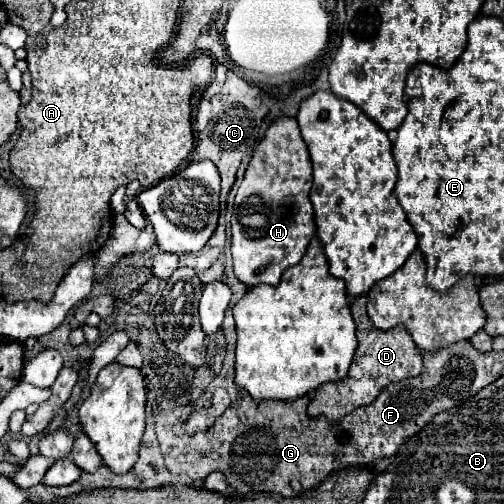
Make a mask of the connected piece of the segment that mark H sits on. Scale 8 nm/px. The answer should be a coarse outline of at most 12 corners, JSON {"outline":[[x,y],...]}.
{"outline":[[280,116],[232,214],[234,274],[278,284],[316,234],[312,162]]}

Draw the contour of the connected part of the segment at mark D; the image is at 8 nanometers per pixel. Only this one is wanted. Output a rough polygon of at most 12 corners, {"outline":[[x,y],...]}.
{"outline":[[350,308],[358,348],[340,382],[322,384],[310,416],[338,422],[388,382],[418,376],[422,354],[398,324],[376,330]]}

